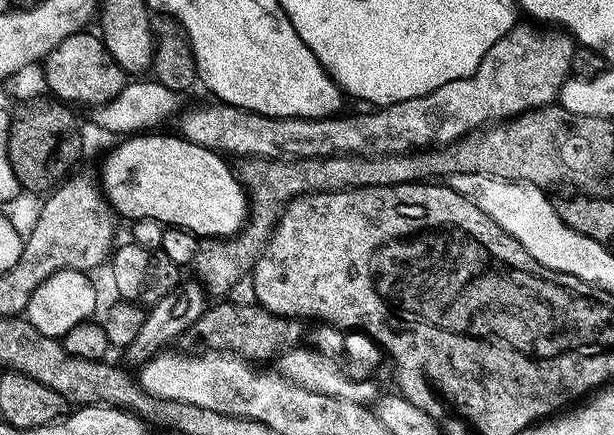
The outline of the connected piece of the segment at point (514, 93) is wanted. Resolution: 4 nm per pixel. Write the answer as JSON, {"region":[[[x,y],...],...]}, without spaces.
{"region":[[[535,25],[512,27],[485,57],[481,65],[471,75],[440,83],[406,97],[396,98],[395,103],[383,107],[380,111],[367,111],[364,115],[340,113],[329,119],[271,119],[267,115],[258,115],[240,107],[231,107],[227,103],[211,101],[208,107],[195,107],[192,111],[182,112],[183,120],[177,128],[178,134],[201,145],[210,151],[217,151],[224,157],[239,155],[249,159],[274,159],[276,161],[294,161],[297,159],[328,159],[331,155],[405,155],[408,151],[421,151],[428,147],[453,143],[488,125],[515,118],[536,107],[554,104],[559,98],[563,83],[572,74],[571,62],[575,59],[577,44],[562,29],[540,29]]]}

